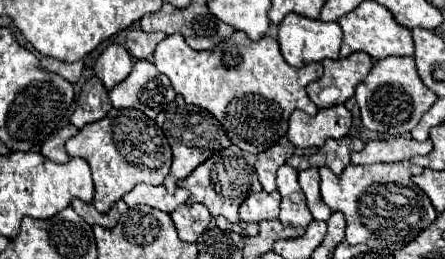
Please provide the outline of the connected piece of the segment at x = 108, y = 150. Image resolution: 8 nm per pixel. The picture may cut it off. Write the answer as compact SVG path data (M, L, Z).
M111 108L103 120L79 130L79 134L67 142L67 154L89 162L95 182L93 206L99 212L109 212L135 184L163 184L171 168L171 146L163 130L157 128L155 120L133 108Z

